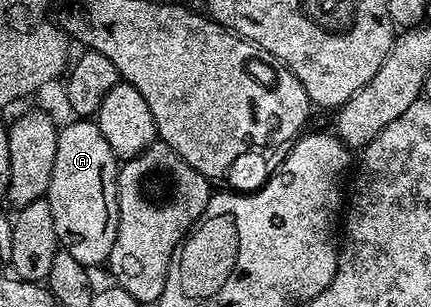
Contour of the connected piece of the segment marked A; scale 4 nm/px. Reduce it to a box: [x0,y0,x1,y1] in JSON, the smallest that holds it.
[48,117,118,269]

